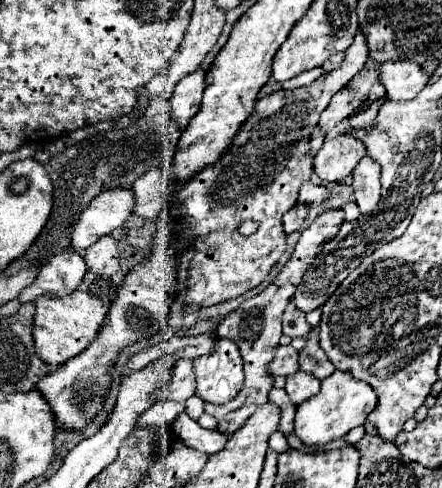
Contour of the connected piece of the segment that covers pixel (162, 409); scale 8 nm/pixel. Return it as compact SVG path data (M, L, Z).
M173 401L155 403L139 415L135 427L151 427L151 425L161 425L161 423L173 423L175 417L183 409L185 409L185 403L173 403Z

